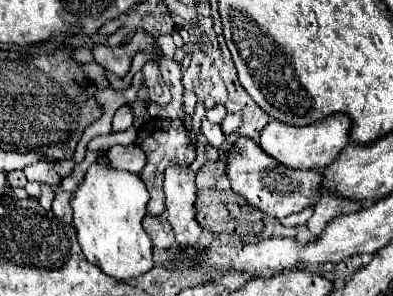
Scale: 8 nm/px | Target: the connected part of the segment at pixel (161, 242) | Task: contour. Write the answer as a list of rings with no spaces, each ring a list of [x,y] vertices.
[[[146,215],[142,225],[144,225],[144,231],[150,235],[154,247],[170,249],[174,245],[174,233],[172,233],[170,223],[166,221],[166,215],[160,215],[160,217]]]

